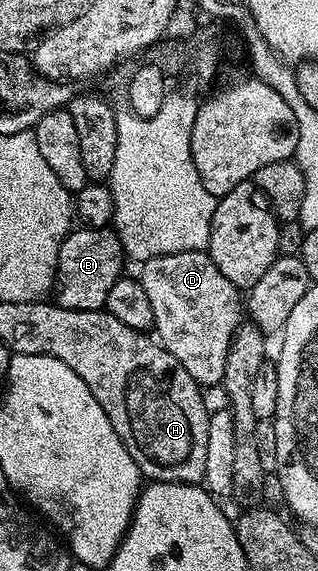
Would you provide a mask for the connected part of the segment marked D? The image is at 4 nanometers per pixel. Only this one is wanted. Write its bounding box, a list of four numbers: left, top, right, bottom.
[137,251,241,387]

